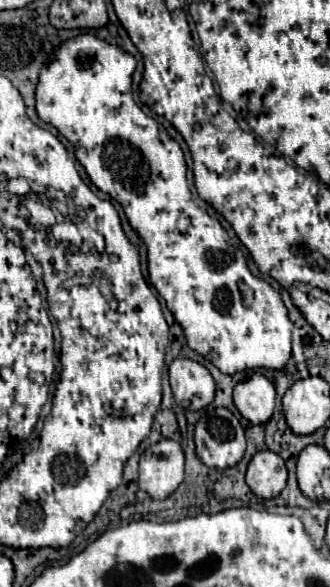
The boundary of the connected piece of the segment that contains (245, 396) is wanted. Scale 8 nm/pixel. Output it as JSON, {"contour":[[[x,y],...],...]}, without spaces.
{"contour":[[[252,374],[250,378],[236,384],[234,404],[238,412],[252,424],[266,424],[274,412],[274,386],[262,374]]]}

